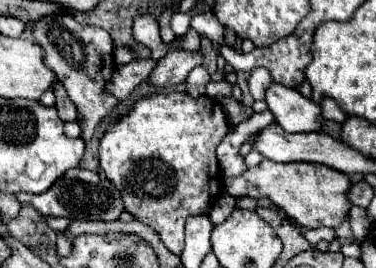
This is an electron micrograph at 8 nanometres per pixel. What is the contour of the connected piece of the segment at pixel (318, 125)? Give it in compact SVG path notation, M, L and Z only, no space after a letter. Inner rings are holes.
M272 83L266 91L266 103L278 125L288 133L320 131L324 125L320 105L314 105L314 101L302 97L296 89Z

